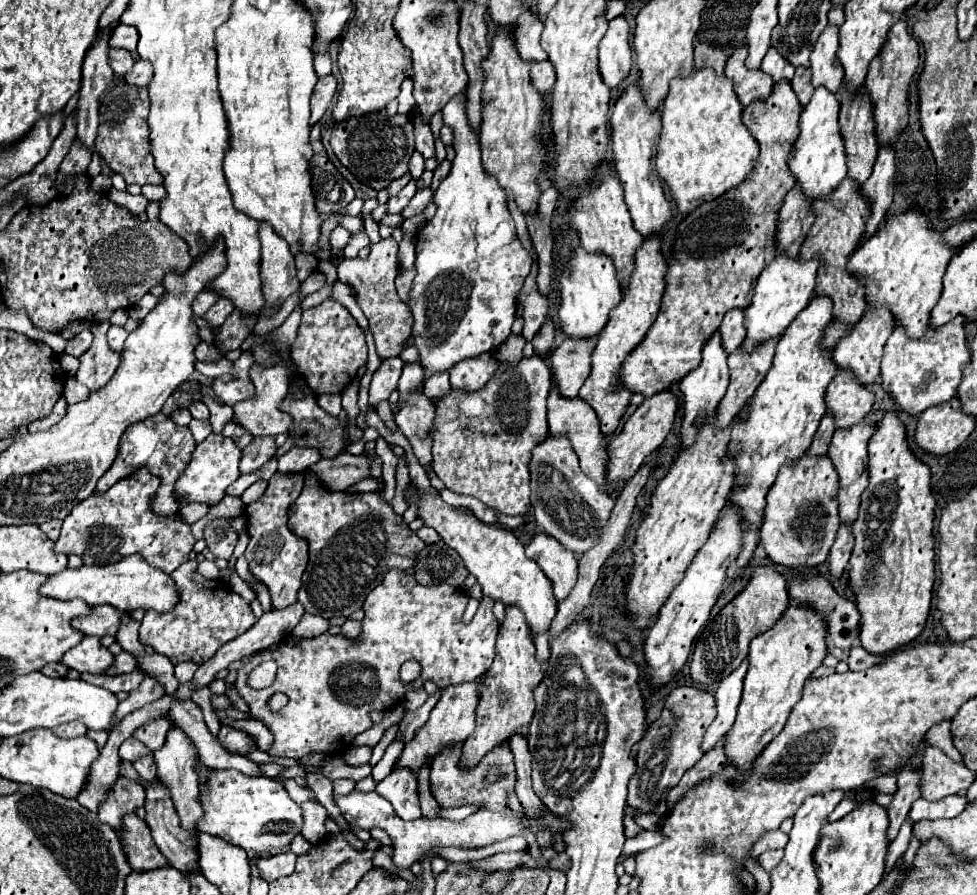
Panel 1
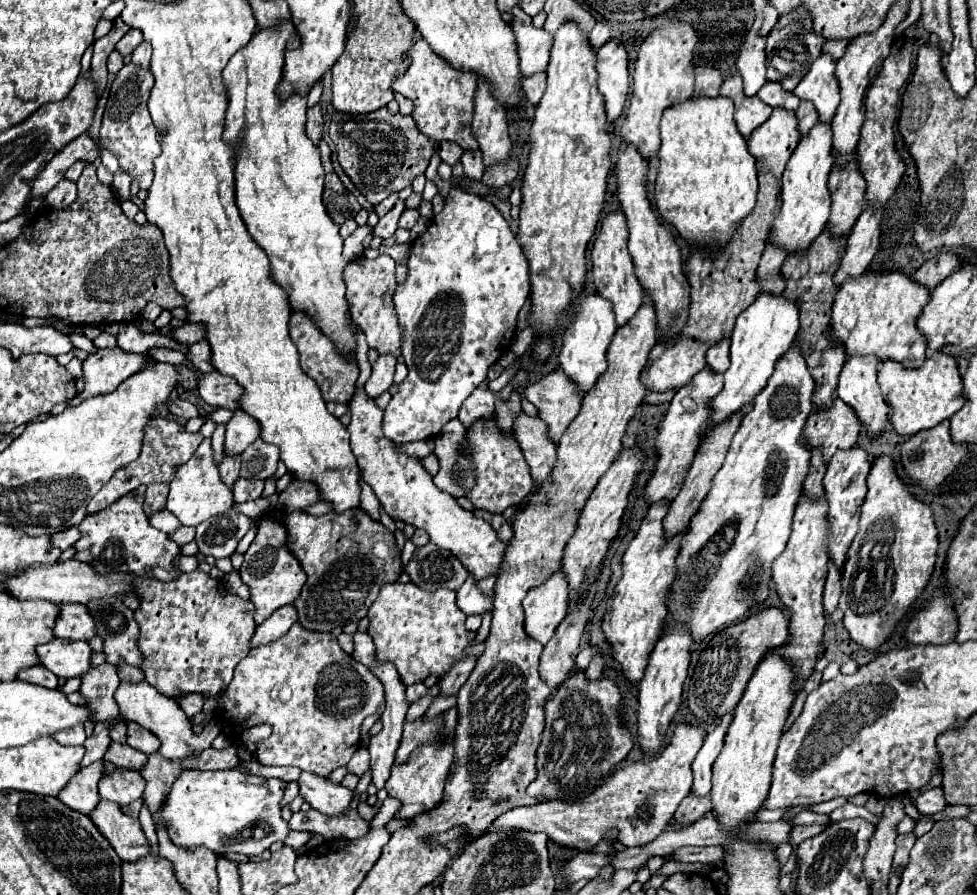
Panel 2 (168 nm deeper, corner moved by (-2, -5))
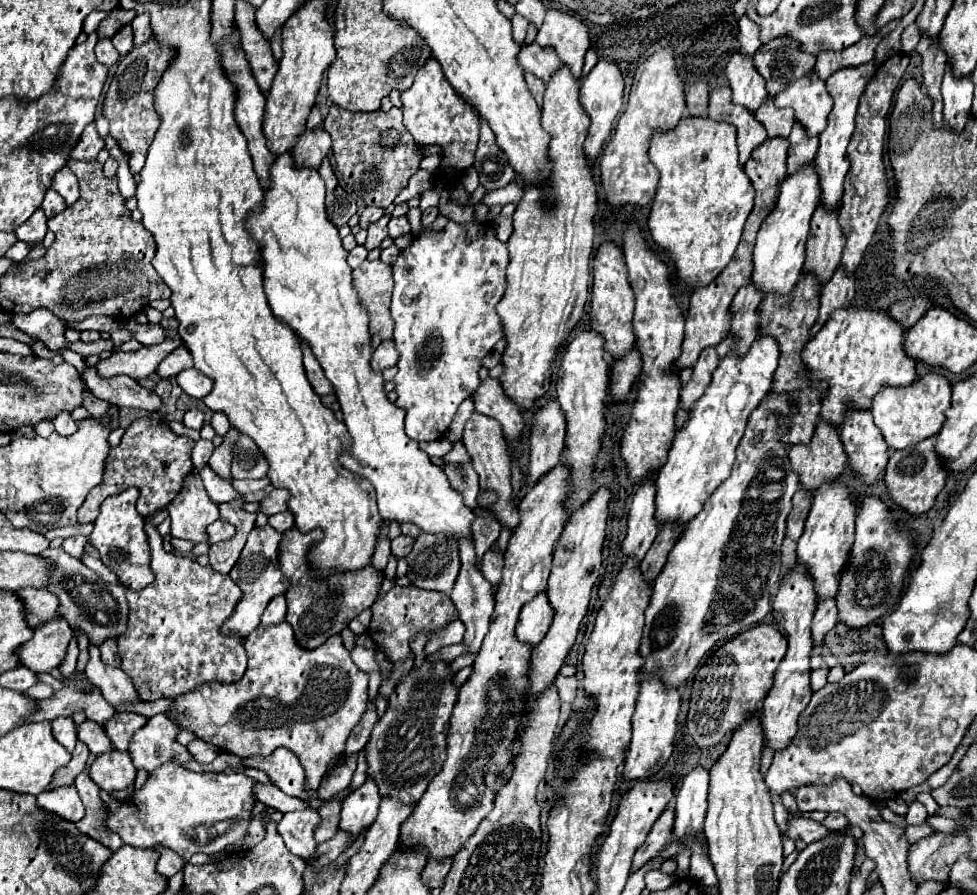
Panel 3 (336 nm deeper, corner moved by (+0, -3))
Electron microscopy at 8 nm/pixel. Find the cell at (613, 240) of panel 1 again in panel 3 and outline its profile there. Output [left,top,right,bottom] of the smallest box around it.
[591,242,633,358]

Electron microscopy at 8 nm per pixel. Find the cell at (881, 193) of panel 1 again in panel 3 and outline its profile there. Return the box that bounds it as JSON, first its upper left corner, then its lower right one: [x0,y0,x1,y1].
[811,268,855,338]

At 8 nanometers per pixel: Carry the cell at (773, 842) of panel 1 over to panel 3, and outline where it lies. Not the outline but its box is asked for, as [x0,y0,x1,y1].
[823,812,847,830]

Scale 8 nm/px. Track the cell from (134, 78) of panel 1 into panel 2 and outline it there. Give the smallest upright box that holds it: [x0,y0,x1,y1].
[131,42,151,70]

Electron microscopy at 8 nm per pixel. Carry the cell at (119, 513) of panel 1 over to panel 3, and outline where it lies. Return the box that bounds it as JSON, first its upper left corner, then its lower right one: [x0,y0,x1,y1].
[91,488,151,590]

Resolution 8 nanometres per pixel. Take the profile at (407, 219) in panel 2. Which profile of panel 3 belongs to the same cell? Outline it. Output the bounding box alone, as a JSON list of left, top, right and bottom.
[389,216,411,238]

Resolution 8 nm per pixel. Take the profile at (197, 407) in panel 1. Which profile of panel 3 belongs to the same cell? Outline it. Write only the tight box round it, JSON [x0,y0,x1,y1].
[79,366,161,412]

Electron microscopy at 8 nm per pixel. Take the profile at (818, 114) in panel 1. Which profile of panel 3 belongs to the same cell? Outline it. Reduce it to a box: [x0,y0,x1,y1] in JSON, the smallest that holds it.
[751,164,821,296]

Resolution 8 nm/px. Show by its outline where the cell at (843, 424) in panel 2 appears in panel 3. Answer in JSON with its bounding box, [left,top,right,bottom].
[791,422,845,492]

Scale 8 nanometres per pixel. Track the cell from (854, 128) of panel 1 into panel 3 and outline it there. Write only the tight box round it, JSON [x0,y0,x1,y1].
[803,206,845,286]

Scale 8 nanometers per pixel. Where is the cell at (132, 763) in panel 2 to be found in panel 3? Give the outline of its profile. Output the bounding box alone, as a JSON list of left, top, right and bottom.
[77,720,111,754]

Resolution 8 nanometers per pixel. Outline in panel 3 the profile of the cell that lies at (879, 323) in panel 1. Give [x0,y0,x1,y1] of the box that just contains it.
[839,410,889,486]

